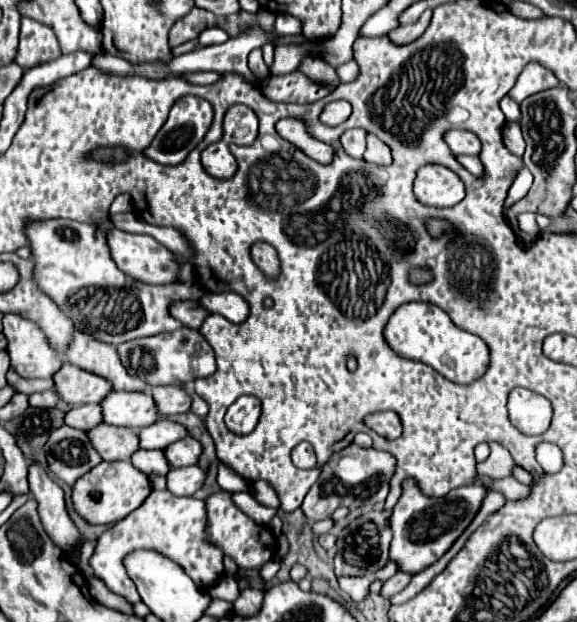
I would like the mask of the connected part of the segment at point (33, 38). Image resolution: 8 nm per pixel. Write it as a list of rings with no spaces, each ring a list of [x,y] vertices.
[[[22,18],[16,64],[20,64],[24,70],[28,70],[32,66],[52,62],[58,56],[60,56],[60,46],[56,42],[54,30],[36,20]]]

